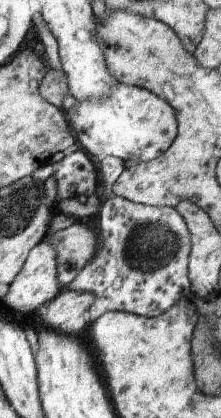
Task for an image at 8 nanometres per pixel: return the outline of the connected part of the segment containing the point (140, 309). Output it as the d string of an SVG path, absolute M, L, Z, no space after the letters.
M112 195L101 202L96 219L97 251L65 287L67 292L92 293L92 320L109 311L152 318L181 298L194 299L188 278L191 234L176 208L134 203Z

